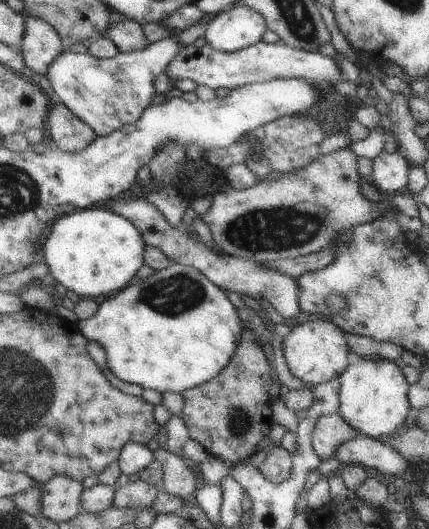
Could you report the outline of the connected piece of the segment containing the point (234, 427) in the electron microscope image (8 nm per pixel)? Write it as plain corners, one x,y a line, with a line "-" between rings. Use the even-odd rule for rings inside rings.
244,327
235,354
227,366
208,383
182,393
181,416
188,426
191,439
196,440
212,456
231,461
233,465
245,462
257,453
275,423
269,394
273,382
270,369
266,353
254,332

